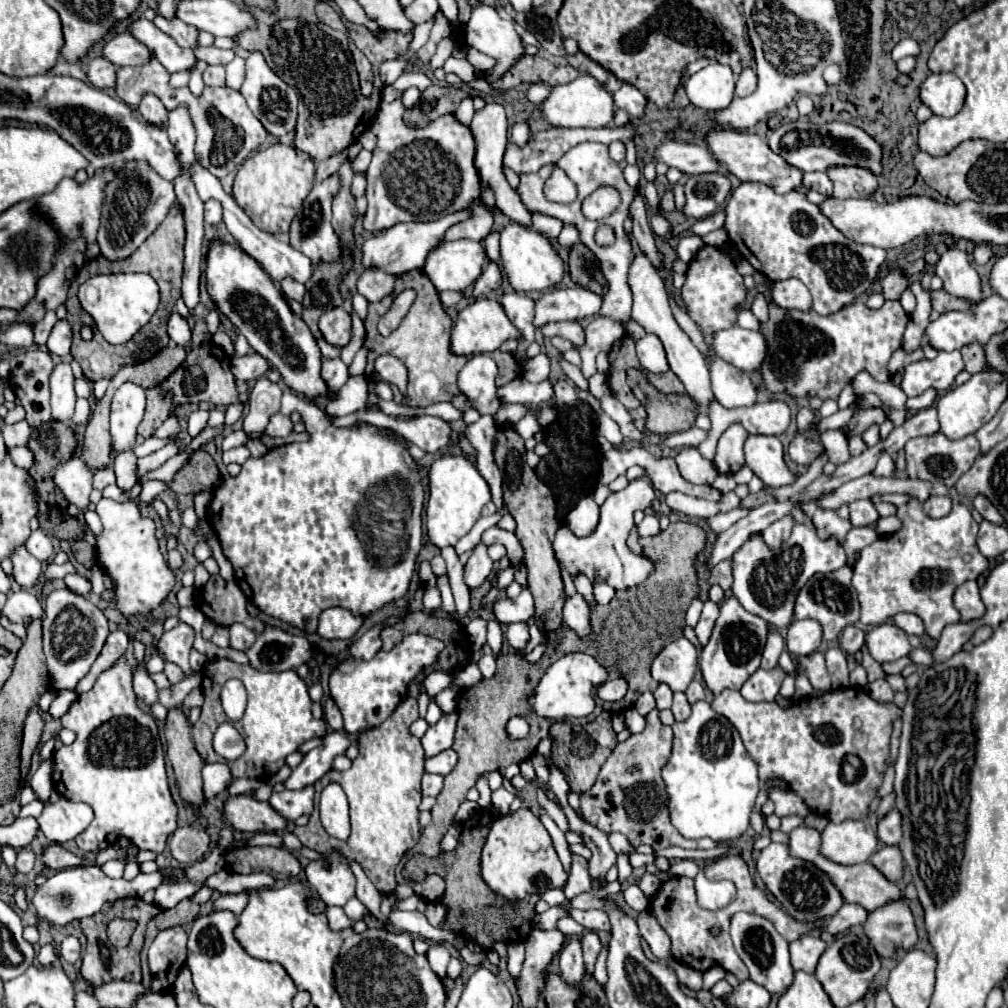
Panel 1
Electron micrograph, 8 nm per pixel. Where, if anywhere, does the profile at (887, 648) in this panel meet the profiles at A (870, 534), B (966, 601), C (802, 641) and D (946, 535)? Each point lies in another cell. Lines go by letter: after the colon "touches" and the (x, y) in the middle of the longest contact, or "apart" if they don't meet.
A: apart
B: apart
C: apart
D: touches (879, 624)

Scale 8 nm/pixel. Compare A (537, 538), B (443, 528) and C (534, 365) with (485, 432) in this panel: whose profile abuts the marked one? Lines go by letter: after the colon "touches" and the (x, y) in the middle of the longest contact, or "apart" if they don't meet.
A: touches (498, 467)
B: touches (483, 479)
C: apart

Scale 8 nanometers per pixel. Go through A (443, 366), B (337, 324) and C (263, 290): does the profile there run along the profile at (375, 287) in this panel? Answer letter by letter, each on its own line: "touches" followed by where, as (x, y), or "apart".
A: touches (388, 295)
B: apart
C: apart

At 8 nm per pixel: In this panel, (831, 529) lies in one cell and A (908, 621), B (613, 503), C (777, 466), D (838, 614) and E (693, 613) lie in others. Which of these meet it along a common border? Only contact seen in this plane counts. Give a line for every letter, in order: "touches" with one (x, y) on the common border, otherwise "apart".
A: apart
B: apart
C: apart
D: apart
E: apart

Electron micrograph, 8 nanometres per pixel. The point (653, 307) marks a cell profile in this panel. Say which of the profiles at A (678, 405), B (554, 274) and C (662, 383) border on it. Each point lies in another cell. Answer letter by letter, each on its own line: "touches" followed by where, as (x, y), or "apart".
A: touches (692, 400)
B: apart
C: touches (679, 380)

